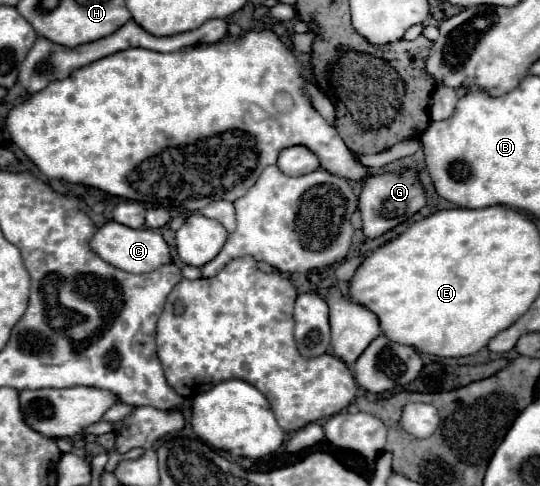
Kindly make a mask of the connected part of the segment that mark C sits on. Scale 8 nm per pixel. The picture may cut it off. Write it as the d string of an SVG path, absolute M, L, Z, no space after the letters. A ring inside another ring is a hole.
M107 222L103 224L97 234L91 240L91 248L109 264L113 264L119 270L131 272L131 274L143 274L143 272L153 272L159 266L171 264L173 256L171 256L171 248L169 244L163 240L163 236L155 230L149 228L127 228L123 224L117 222Z

